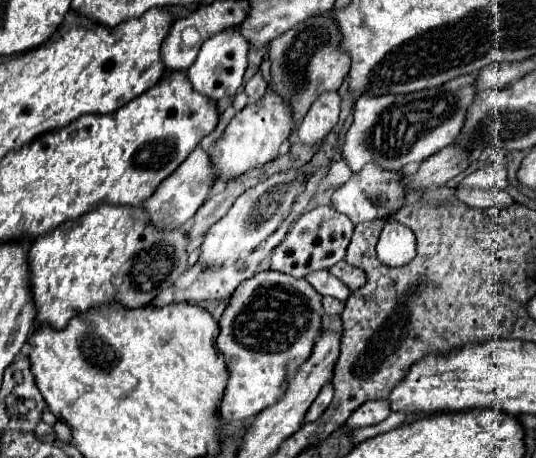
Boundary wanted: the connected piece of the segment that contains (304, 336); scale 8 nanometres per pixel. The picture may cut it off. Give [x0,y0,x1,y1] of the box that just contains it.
[216,270,322,422]

